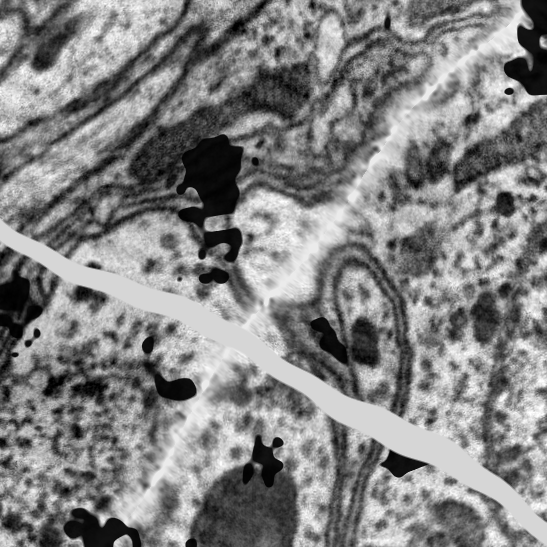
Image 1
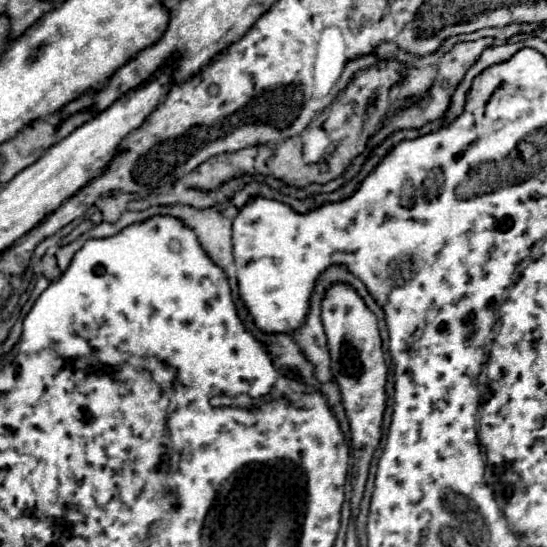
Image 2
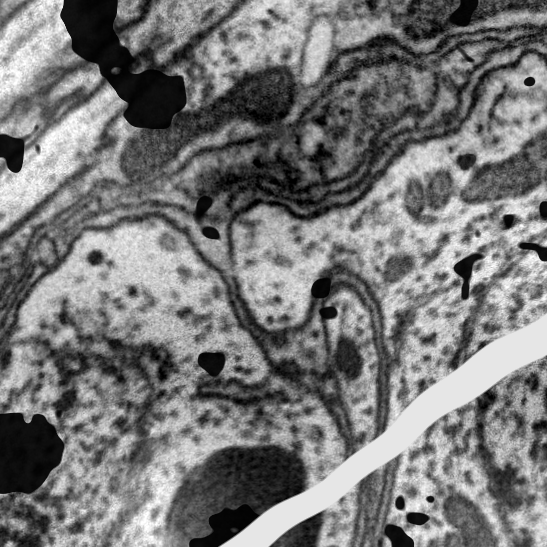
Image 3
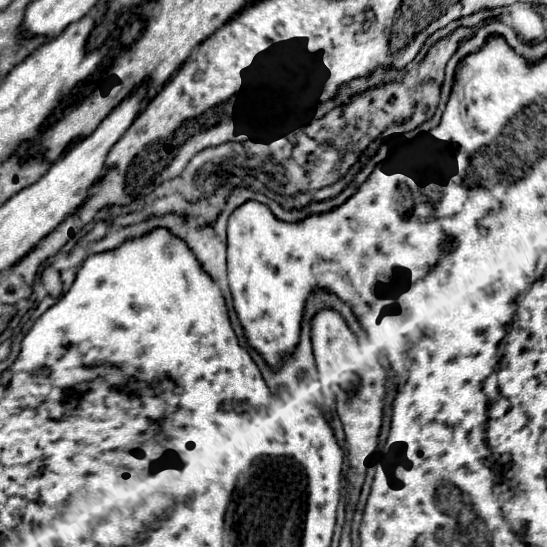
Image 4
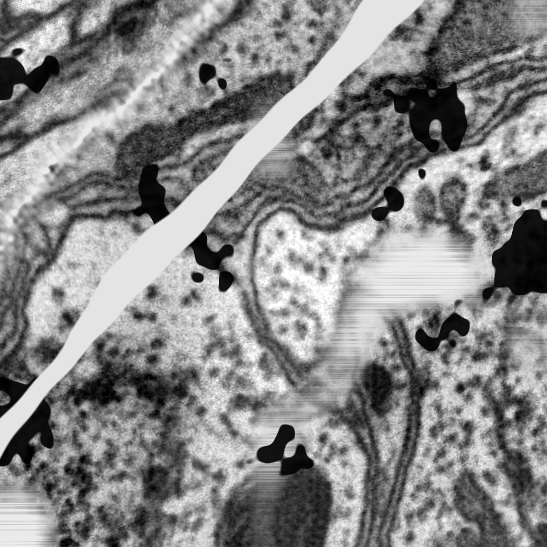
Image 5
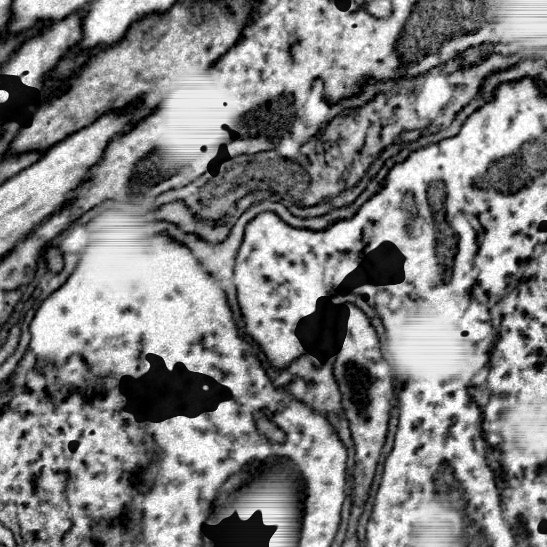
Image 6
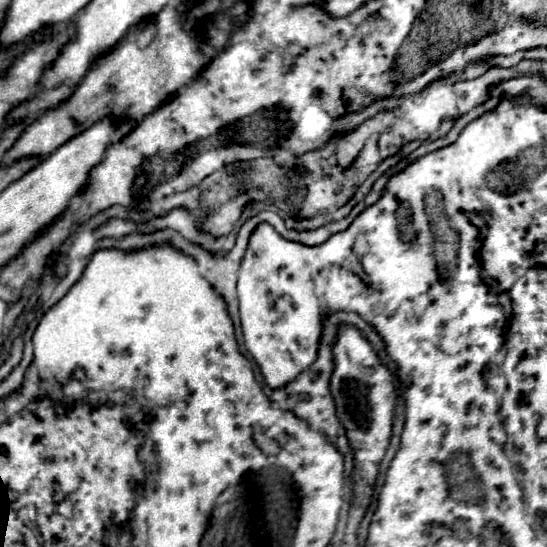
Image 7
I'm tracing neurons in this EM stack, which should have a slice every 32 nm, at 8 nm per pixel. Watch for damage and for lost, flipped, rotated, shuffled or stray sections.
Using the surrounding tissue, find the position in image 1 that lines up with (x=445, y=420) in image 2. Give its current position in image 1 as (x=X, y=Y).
(x=456, y=409)

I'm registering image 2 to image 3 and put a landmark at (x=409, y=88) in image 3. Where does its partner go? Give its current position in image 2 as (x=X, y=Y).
(x=409, y=94)

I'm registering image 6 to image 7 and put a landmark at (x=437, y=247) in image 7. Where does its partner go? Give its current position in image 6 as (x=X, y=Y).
(x=439, y=247)

